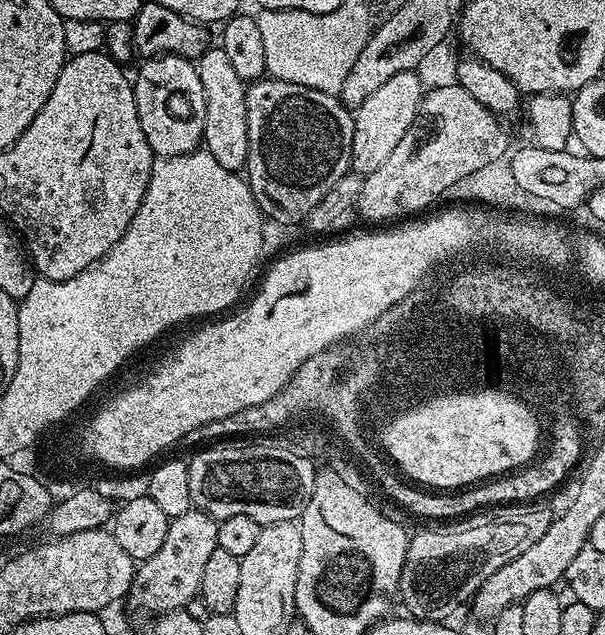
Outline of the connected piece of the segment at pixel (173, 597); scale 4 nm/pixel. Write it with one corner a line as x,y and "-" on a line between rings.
194,506
186,514
171,517
166,530
166,542
162,542
158,554
139,561
133,571
126,604
147,618
187,609
188,603
199,597
202,573
210,554
214,554
217,542
218,521
209,512
201,512

